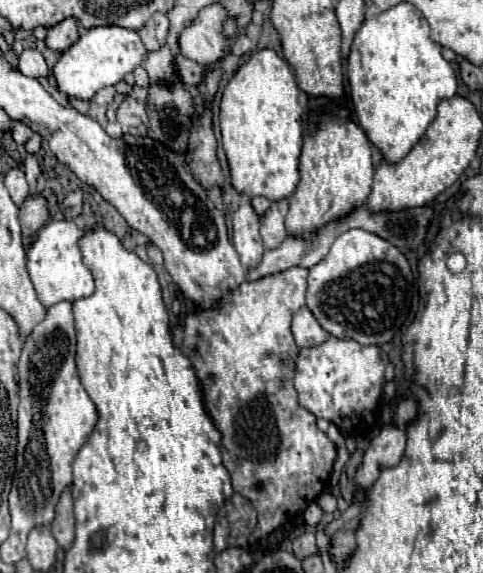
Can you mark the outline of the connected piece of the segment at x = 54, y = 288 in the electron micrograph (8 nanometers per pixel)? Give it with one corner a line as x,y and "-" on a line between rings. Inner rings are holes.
62,219
44,225
38,237
32,241
32,247
28,249
28,273
44,307
60,301
76,301
94,293
92,275
82,263
82,253
78,247
78,241
84,237
84,233
86,231
80,229
74,221

